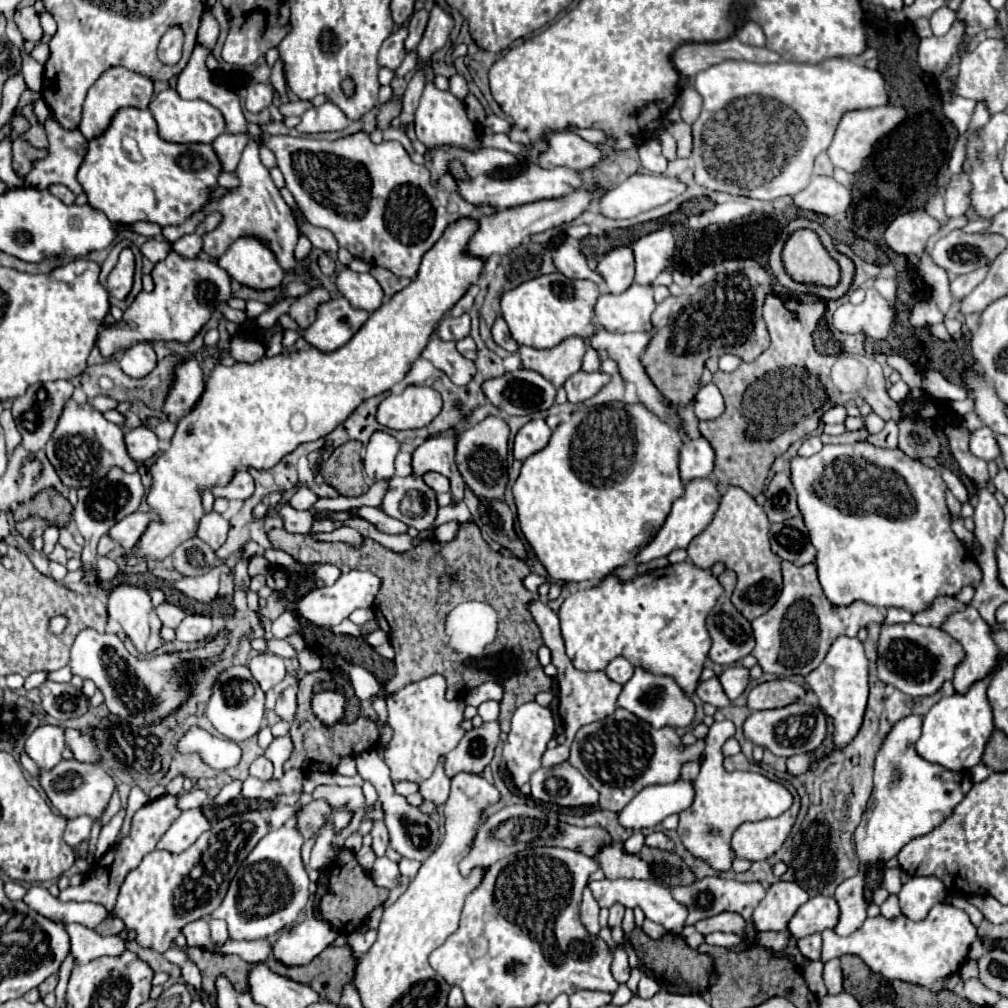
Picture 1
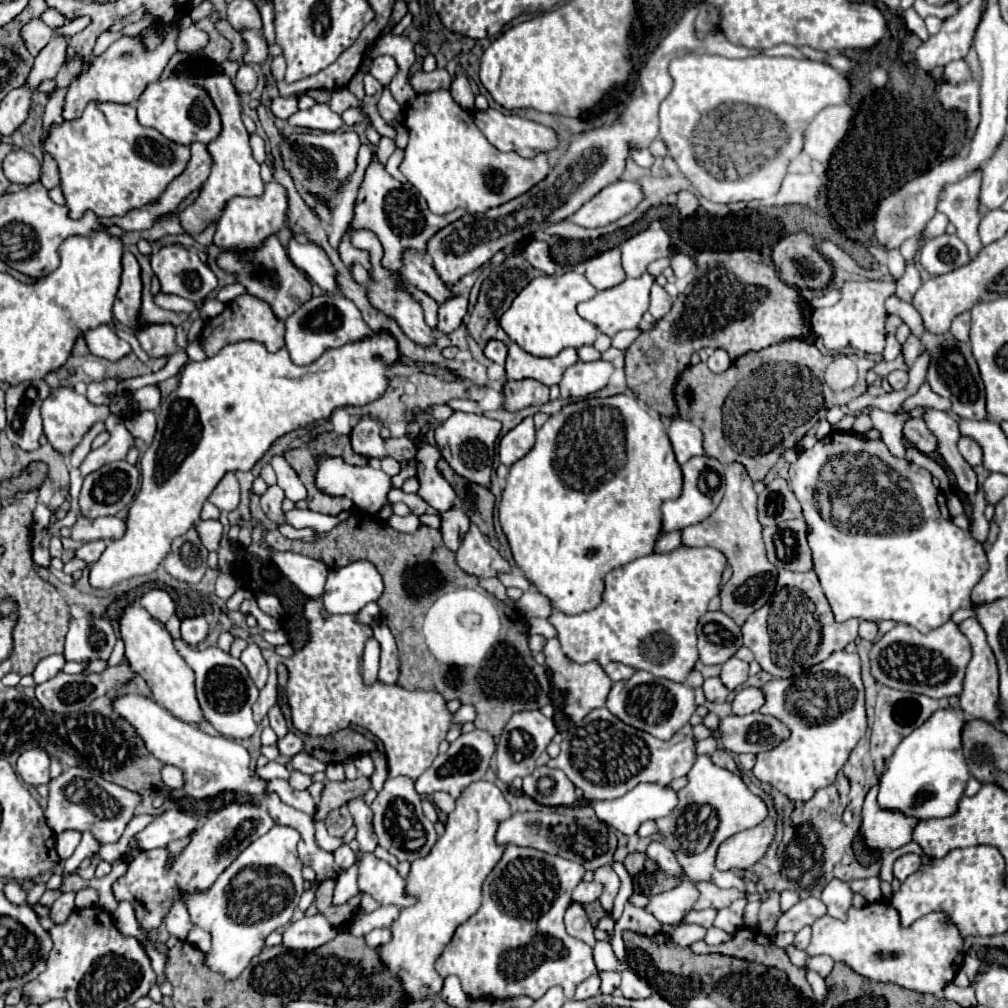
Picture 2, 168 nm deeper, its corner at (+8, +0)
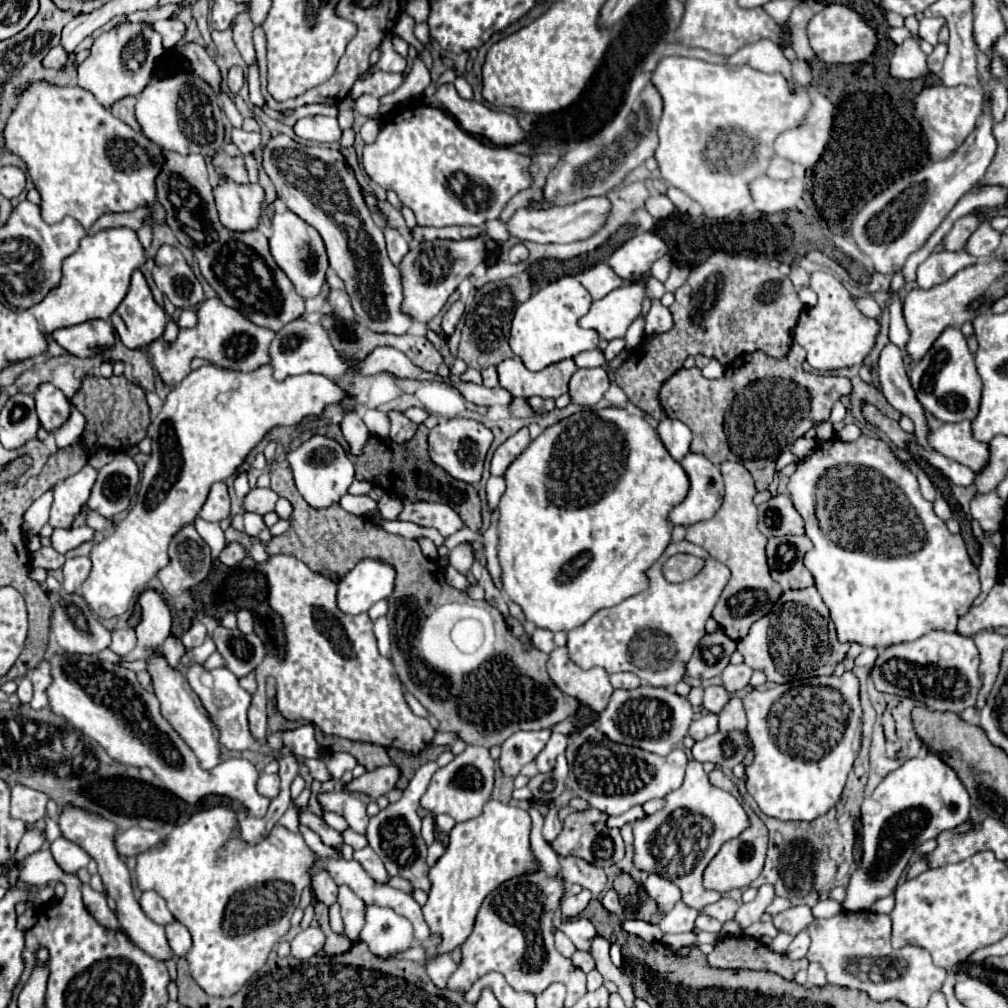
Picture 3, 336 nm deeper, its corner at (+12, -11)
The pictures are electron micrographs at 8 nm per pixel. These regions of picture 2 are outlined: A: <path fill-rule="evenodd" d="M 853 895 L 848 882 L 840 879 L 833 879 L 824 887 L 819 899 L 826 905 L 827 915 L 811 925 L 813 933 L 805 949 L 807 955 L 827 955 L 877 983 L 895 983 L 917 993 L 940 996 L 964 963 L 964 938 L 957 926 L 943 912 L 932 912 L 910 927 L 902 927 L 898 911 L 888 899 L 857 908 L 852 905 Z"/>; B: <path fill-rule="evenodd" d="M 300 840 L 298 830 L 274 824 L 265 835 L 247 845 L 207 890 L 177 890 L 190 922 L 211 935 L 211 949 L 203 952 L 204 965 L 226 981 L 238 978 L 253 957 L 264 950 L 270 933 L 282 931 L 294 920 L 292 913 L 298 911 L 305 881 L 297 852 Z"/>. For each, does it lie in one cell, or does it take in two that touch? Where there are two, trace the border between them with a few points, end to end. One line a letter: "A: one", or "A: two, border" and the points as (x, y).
A: two, border (852, 907), (846, 911), (844, 917), (835, 917), (827, 914)
B: one

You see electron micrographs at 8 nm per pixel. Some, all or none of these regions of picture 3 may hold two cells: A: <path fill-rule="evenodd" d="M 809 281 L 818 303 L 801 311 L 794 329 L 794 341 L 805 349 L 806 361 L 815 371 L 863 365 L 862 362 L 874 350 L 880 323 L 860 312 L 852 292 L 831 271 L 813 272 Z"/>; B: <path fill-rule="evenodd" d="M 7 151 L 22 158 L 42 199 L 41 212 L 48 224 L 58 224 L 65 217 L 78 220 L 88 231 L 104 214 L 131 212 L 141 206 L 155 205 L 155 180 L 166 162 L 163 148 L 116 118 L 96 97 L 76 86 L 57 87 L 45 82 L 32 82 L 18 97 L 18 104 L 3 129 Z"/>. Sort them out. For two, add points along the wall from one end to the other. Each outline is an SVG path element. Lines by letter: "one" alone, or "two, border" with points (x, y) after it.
A: one
B: one

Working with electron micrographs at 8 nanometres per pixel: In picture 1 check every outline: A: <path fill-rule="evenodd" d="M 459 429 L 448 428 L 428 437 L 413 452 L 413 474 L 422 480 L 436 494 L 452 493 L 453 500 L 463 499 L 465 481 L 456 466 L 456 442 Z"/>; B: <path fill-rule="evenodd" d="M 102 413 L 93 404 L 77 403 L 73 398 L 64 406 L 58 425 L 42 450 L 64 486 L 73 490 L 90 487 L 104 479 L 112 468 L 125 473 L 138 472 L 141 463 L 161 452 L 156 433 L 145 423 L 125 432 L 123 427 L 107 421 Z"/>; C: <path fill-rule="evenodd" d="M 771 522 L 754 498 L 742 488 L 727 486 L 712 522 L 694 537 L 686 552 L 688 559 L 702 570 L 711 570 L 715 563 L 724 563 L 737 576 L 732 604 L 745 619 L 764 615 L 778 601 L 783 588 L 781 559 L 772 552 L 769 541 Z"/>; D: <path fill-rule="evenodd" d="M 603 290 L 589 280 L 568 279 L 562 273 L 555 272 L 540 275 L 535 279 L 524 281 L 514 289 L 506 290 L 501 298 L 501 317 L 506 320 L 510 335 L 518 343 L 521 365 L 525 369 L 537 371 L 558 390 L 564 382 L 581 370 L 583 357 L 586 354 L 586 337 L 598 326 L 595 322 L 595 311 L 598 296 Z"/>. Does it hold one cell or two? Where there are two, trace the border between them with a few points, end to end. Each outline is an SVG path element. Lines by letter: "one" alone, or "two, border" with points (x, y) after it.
A: two, border (423, 476), (429, 470), (440, 472), (448, 480), (451, 491)
B: two, border (125, 432), (123, 438), (125, 448), (140, 463)
C: one
D: two, border (584, 340), (574, 334), (566, 336), (550, 348), (519, 346)

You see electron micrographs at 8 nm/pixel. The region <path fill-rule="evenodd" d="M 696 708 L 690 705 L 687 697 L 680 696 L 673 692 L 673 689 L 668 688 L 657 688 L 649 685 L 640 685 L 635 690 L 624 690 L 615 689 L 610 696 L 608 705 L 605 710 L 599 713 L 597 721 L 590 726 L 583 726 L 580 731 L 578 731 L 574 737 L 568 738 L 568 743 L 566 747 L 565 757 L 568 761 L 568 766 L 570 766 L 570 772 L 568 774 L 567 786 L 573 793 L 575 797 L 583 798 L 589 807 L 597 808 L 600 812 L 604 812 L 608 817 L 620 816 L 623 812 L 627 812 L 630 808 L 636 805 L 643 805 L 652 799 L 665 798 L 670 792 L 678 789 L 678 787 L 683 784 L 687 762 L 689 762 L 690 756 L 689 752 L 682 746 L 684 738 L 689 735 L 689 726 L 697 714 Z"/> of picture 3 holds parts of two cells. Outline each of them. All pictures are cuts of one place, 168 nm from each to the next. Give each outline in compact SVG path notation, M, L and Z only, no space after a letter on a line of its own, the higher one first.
M640 685L635 690L615 689L610 696L605 710L599 713L595 728L603 732L614 743L635 746L659 756L667 756L674 748L682 746L684 738L689 735L689 726L697 714L696 708L690 705L687 697L673 692L673 689L657 688L649 685Z
M592 723L568 738L565 757L570 766L569 789L575 797L583 798L589 807L597 808L608 817L620 816L633 806L665 798L678 789L683 784L690 759L683 746L674 748L667 756L659 756L642 748L614 743Z

